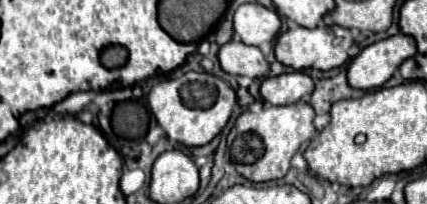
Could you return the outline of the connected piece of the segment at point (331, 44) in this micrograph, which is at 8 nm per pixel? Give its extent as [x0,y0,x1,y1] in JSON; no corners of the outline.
[275,26,353,70]

